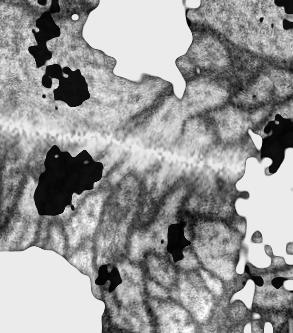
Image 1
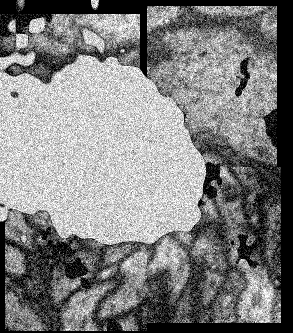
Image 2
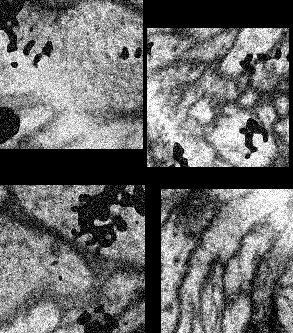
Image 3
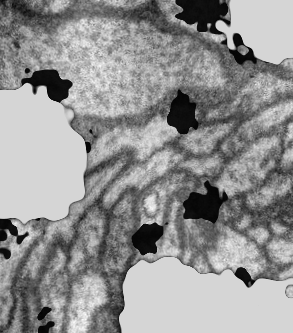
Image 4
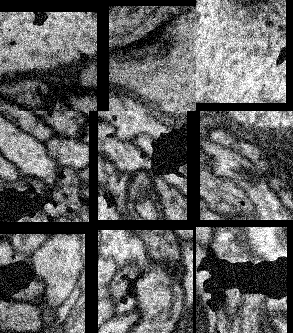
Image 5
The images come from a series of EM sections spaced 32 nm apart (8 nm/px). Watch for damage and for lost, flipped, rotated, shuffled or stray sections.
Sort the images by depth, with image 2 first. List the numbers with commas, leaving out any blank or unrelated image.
2, 5, 1, 4, 3

